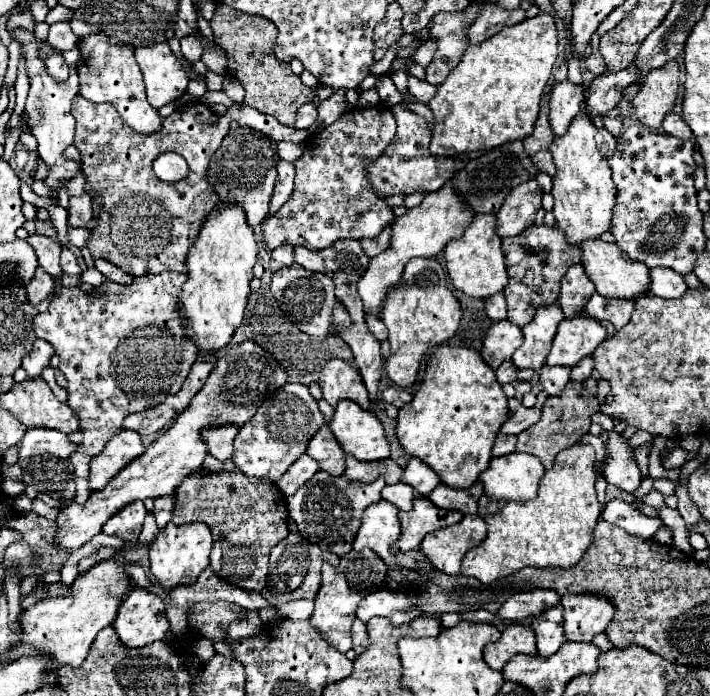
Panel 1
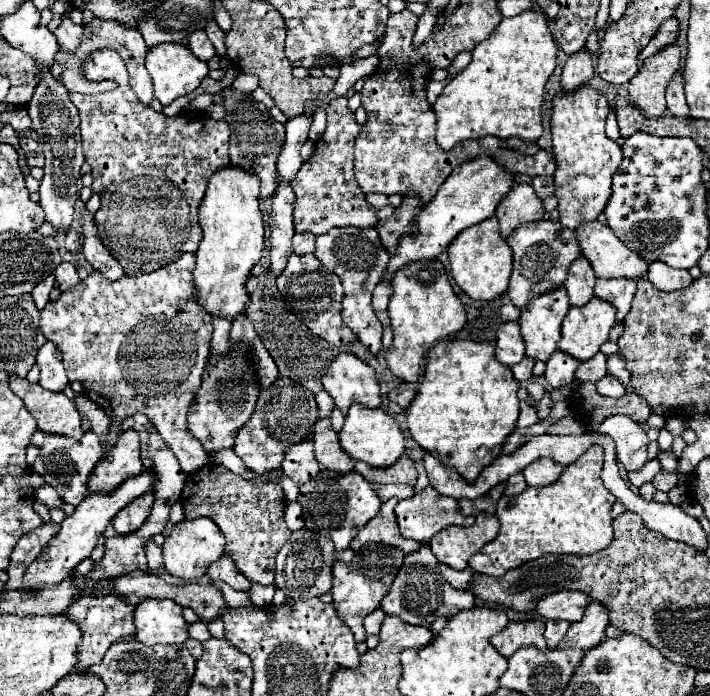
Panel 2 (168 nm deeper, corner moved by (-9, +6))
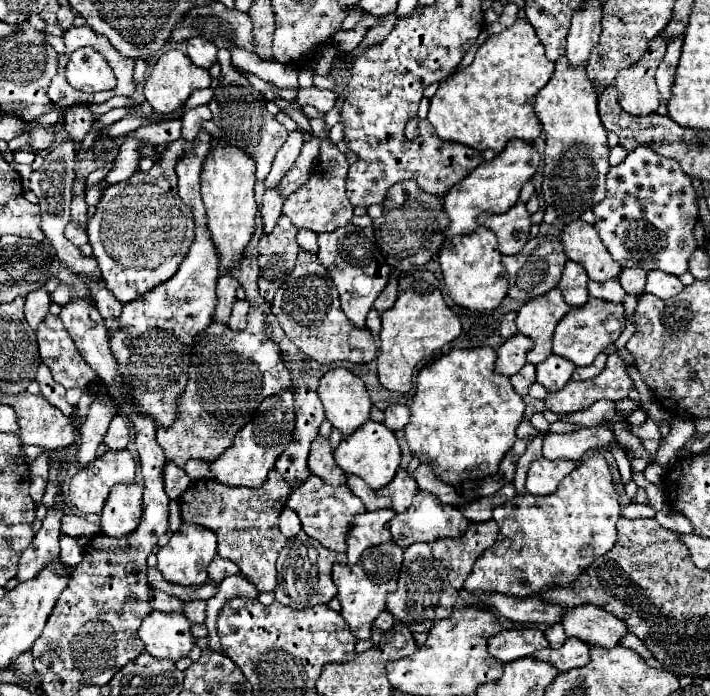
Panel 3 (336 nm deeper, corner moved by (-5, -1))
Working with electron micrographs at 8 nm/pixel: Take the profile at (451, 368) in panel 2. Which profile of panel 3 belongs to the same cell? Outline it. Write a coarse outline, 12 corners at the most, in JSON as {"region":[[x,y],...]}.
{"region":[[490,347],[419,370],[405,438],[457,486],[495,474],[525,402]]}

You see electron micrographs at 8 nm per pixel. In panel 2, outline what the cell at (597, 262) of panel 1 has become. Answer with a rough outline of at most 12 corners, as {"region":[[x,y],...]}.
{"region":[[605,223],[575,237],[597,277],[639,279],[649,263]]}

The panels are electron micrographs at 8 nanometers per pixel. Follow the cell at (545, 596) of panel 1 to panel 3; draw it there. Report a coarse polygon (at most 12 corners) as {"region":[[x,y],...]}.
{"region":[[593,604],[563,608],[567,636],[613,648],[627,626]]}

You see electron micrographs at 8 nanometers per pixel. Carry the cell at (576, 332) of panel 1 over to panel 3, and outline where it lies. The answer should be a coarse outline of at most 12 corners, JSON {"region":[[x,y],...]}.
{"region":[[589,300],[553,334],[553,354],[593,364],[625,330],[623,306]]}

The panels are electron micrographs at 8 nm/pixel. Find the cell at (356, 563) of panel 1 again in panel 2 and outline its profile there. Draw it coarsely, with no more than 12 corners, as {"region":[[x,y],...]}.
{"region":[[371,543],[335,561],[333,605],[365,641],[405,553]]}

